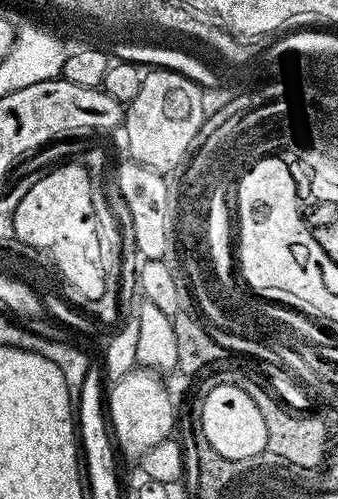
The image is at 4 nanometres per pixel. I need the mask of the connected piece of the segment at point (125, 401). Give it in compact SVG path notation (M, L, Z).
M134 366L113 381L114 389L108 392L108 424L121 455L123 452L126 456L140 458L152 450L152 446L171 439L174 404L170 401L170 392L166 389L165 382L158 376L161 375L155 374L151 369Z

